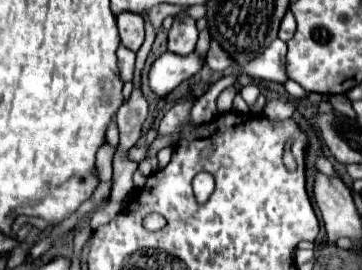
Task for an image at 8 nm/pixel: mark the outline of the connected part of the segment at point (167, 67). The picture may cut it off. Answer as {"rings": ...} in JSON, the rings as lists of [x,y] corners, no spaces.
{"rings":[[[164,53],[160,55],[148,73],[148,85],[150,89],[160,97],[168,97],[182,81],[190,79],[192,75],[196,75],[200,71],[200,67],[204,65],[204,61],[192,53],[190,57],[178,57],[174,53]]]}

